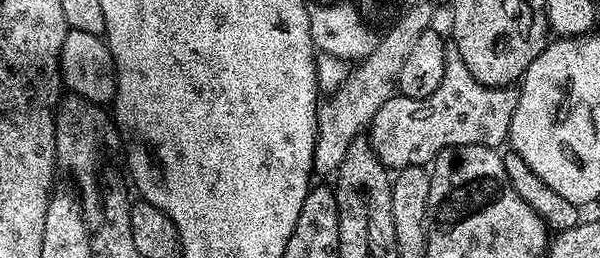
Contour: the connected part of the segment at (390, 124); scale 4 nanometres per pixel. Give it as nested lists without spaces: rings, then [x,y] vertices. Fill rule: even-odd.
[[[450,45],[446,48],[446,60],[444,61],[444,81],[440,81],[440,89],[436,89],[436,93],[432,93],[432,97],[424,97],[423,99],[413,99],[412,97],[404,97],[400,93],[396,93],[388,101],[384,101],[384,105],[380,105],[380,109],[376,113],[376,117],[371,121],[368,128],[368,138],[372,149],[376,153],[376,157],[388,169],[395,172],[403,171],[406,167],[426,167],[433,164],[434,158],[438,156],[444,149],[449,147],[463,147],[464,145],[484,145],[485,147],[501,148],[503,144],[510,138],[510,126],[512,125],[512,113],[516,113],[516,105],[518,104],[518,87],[511,85],[509,87],[489,87],[480,81],[476,81],[476,77],[472,77],[472,73],[468,73],[468,65],[464,65],[464,57],[460,57],[458,50]]]

